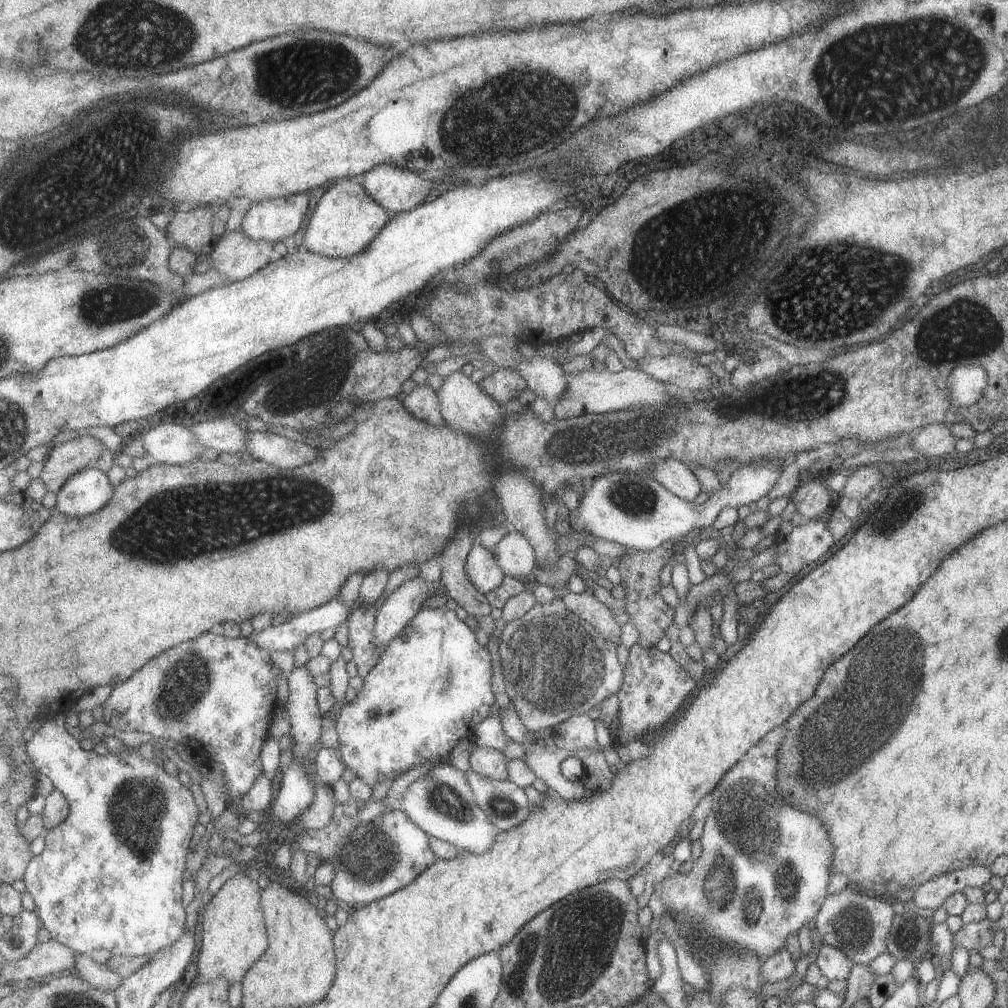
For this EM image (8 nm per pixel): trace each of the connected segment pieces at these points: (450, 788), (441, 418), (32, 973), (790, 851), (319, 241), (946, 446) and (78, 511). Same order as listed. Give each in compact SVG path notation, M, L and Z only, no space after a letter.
M452 764L441 766L440 768L433 767L427 775L420 776L419 779L414 781L401 798L400 804L402 809L422 826L426 828L426 832L430 832L433 837L441 838L442 840L456 844L464 850L470 850L476 854L484 854L490 852L492 846L496 844L501 830L490 820L486 810L480 806L478 796L470 784L468 778L469 772L464 772L453 766Z
M419 385L407 396L403 396L406 408L418 418L432 422L434 426L446 426L447 422L439 392L430 385Z
M52 938L40 943L32 954L20 962L8 962L3 976L8 983L21 985L25 981L49 979L77 971L78 952Z
M753 752L750 760L738 762L722 777L714 790L713 802L705 818L701 837L702 856L693 862L688 874L671 872L655 884L656 894L670 910L680 941L688 940L690 950L702 936L712 936L720 944L732 944L768 958L786 946L790 934L815 920L822 908L832 874L832 844L826 828L814 816L798 812L778 796L778 758Z
M351 178L337 181L319 200L304 236L304 247L330 258L352 258L366 252L380 232L390 224L390 210L382 206L364 186Z
M943 423L931 424L917 430L913 433L912 449L920 452L924 457L948 455L954 446L956 446L956 438L950 428Z
M100 465L76 474L58 493L60 512L84 518L104 510L116 496L116 486Z

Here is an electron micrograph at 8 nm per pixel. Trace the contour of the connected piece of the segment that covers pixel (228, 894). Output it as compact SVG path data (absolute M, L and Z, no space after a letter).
M244 871L222 886L203 916L203 947L198 972L205 982L226 978L230 984L243 981L252 967L269 950L271 938L263 906L263 889Z

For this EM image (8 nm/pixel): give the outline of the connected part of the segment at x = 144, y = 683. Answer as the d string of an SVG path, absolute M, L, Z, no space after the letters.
M214 631L206 633L200 638L186 641L170 650L160 654L154 660L142 668L142 670L127 680L125 683L118 684L113 690L111 697L106 701L106 710L104 714L105 722L112 726L114 729L121 731L136 731L136 732L149 732L156 737L162 737L168 740L175 740L177 743L192 747L195 753L201 757L202 763L211 770L211 773L216 780L226 780L226 793L228 796L228 806L234 800L244 798L246 794L254 788L254 784L258 782L258 778L264 774L264 760L262 758L262 751L266 742L272 735L273 722L276 714L279 712L278 705L278 678L277 673L280 667L272 660L272 654L265 648L260 648L256 642L248 640L248 637L231 639L226 635L222 636Z

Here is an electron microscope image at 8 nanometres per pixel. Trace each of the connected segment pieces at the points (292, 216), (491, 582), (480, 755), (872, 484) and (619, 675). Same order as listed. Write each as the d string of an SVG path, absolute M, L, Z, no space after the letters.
M310 194L264 200L253 204L243 220L241 230L256 240L289 241L302 226L310 212Z
M480 541L472 549L468 559L468 572L480 592L488 594L505 583L507 574L495 554Z
M472 745L472 769L494 780L509 780L508 763L510 758L501 750L492 747Z
M877 462L871 465L859 466L849 471L848 480L841 490L841 496L861 500L868 496L874 488L881 488L882 472L878 470Z
M562 597L548 604L538 603L524 618L506 623L499 652L502 656L507 692L526 726L532 731L557 727L578 714L588 714L590 708L620 692L625 684L617 646L607 641L593 624L573 613Z

